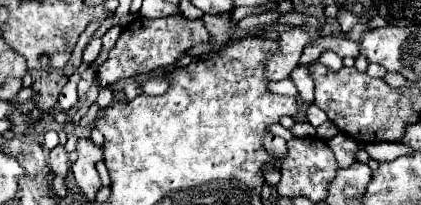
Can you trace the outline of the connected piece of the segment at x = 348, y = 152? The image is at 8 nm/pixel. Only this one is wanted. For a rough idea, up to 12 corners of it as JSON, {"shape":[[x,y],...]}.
{"shape":[[338,132],[328,140],[340,168],[356,162],[360,146],[354,138]]}

